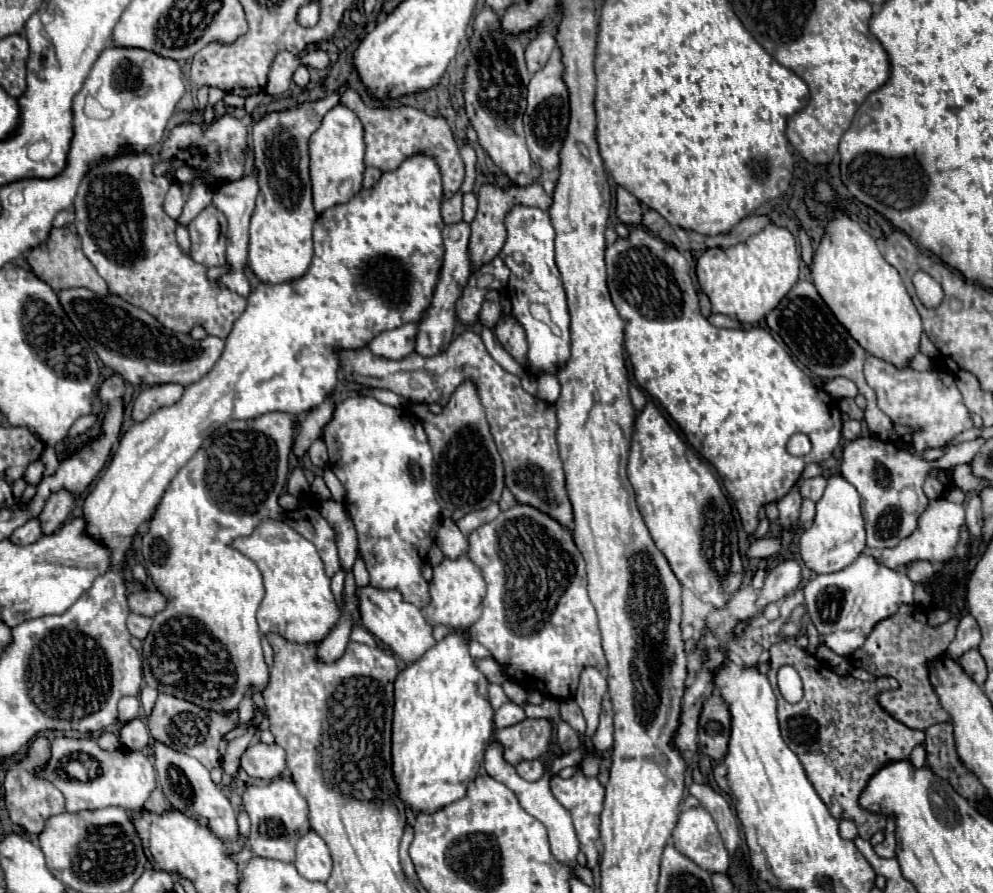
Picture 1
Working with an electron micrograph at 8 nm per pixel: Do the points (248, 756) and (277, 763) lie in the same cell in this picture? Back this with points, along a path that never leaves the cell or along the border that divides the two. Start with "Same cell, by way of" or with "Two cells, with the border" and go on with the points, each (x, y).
Same cell, by way of (264, 755)

